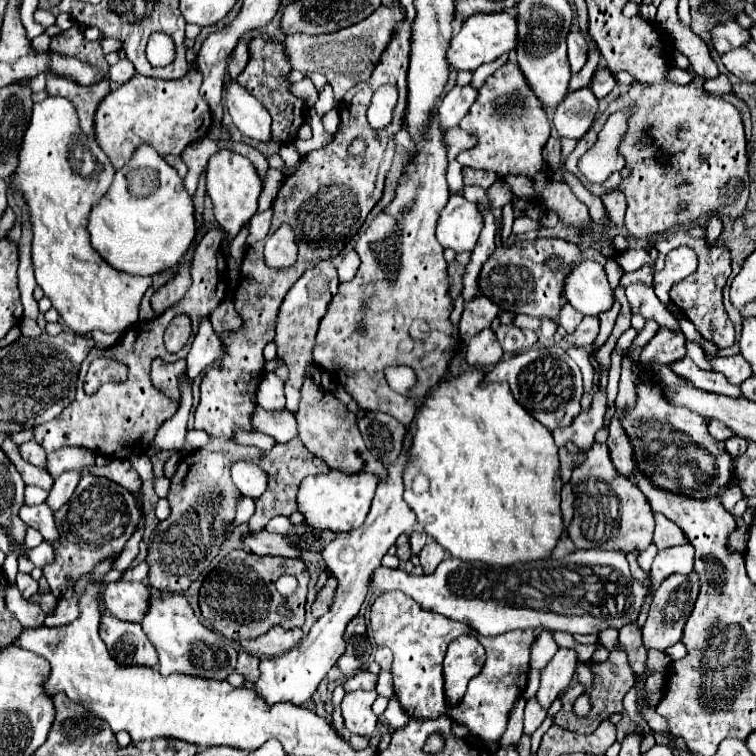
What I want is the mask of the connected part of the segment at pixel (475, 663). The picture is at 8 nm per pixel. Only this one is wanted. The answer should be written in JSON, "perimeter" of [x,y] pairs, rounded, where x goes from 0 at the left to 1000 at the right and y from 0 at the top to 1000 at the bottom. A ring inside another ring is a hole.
{"perimeter":[[[611,840],[593,853],[587,872],[587,911],[593,930],[601,933],[611,925],[619,901],[635,890],[640,872],[640,856],[624,840]]]}

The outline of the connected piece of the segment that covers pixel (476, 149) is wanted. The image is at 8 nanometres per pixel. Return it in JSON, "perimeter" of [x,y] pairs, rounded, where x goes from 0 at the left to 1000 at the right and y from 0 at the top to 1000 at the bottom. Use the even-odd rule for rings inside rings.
{"perimeter":[[[672,78],[672,89],[661,89],[643,104],[632,120],[632,131],[622,142],[619,152],[608,160],[608,168],[632,184],[632,192],[611,200],[603,208],[608,218],[656,229],[667,242],[675,245],[683,261],[714,269],[722,279],[735,279],[746,300],[770,308],[783,303],[778,274],[754,253],[749,242],[730,239],[725,231],[725,216],[717,205],[717,197],[728,181],[728,160],[709,123],[698,118],[698,107],[693,107],[693,97],[688,97],[683,78]]]}

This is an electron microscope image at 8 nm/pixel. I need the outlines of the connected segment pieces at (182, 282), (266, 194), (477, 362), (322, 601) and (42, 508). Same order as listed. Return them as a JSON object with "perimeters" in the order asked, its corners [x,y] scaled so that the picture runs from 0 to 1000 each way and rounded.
{"perimeters":[[[[241,348],[233,366],[201,390],[198,396],[201,411],[206,417],[214,417],[222,406],[233,403],[246,390],[249,382],[251,382],[251,348]]],[[[357,224],[357,226],[354,226],[352,239],[349,239],[349,253],[347,253],[344,266],[341,266],[341,282],[360,274],[360,266],[362,266],[362,261],[365,261],[373,239],[376,239],[376,231],[373,231],[368,224]]],[[[640,435],[616,454],[616,480],[630,488],[648,488],[664,475],[664,459],[651,435]]],[[[434,763],[434,771],[431,776],[421,784],[415,800],[413,800],[413,813],[418,819],[423,819],[429,811],[434,811],[439,795],[442,795],[442,787],[444,787],[444,766],[442,763]]],[[[61,665],[45,668],[45,671],[32,668],[32,671],[26,673],[26,687],[29,687],[37,697],[50,700],[63,718],[79,716],[79,705],[77,705],[77,700],[74,700],[71,679],[66,676],[66,671],[63,671]]]]}

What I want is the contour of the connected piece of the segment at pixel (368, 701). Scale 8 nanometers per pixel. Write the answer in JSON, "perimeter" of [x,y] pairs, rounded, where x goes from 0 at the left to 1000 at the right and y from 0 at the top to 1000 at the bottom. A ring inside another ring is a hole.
{"perimeter":[[[466,914],[458,917],[452,927],[452,948],[458,956],[458,964],[463,970],[492,975],[497,964],[497,946],[492,940],[492,930],[497,925],[497,914]]]}

